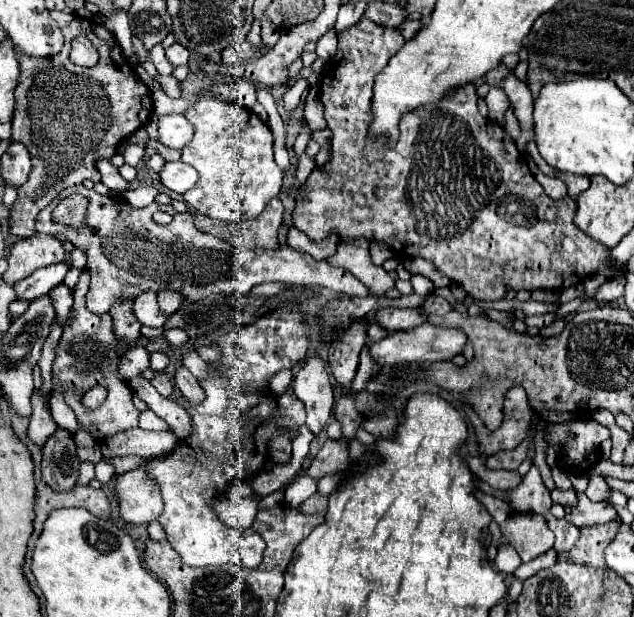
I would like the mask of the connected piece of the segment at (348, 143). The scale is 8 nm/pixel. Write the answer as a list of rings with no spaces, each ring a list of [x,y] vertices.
[[[362,17],[358,23],[348,27],[346,31],[338,33],[336,37],[338,37],[338,51],[336,51],[336,55],[332,59],[328,59],[328,63],[324,63],[322,85],[320,85],[320,99],[324,103],[324,117],[328,121],[328,129],[332,131],[332,149],[330,149],[332,159],[324,167],[316,167],[312,171],[312,175],[308,177],[308,181],[306,181],[306,185],[302,189],[306,199],[296,201],[296,209],[292,211],[292,225],[296,229],[304,231],[314,241],[322,241],[324,237],[330,235],[332,229],[338,231],[342,241],[352,241],[352,239],[358,239],[358,237],[366,237],[366,239],[372,239],[372,241],[382,241],[400,257],[422,257],[422,259],[432,261],[436,269],[440,269],[454,283],[464,287],[464,291],[468,295],[472,295],[476,299],[488,299],[488,301],[504,299],[504,295],[510,289],[514,289],[514,291],[518,291],[518,289],[526,289],[526,291],[550,289],[550,291],[554,291],[554,289],[558,289],[558,291],[562,291],[562,289],[568,289],[572,285],[582,283],[584,279],[588,279],[594,273],[600,273],[600,271],[608,269],[608,263],[610,263],[608,247],[602,247],[592,237],[586,237],[586,233],[578,231],[578,227],[572,221],[574,213],[576,213],[576,201],[572,197],[564,197],[560,201],[554,201],[544,193],[542,185],[534,179],[534,175],[528,169],[528,163],[522,159],[520,151],[516,149],[514,139],[498,123],[494,123],[494,121],[490,121],[490,119],[486,119],[486,117],[482,117],[478,113],[478,107],[476,107],[478,95],[476,95],[474,85],[466,83],[466,85],[462,85],[462,87],[458,87],[454,91],[448,91],[438,105],[420,105],[412,113],[402,115],[400,125],[398,125],[400,137],[398,137],[394,147],[388,145],[386,137],[370,137],[368,131],[370,131],[370,123],[372,123],[372,81],[388,64],[392,55],[404,45],[404,37],[400,35],[398,29],[382,27],[382,25],[378,25],[378,23],[374,23],[374,21],[366,19],[366,17]]]

